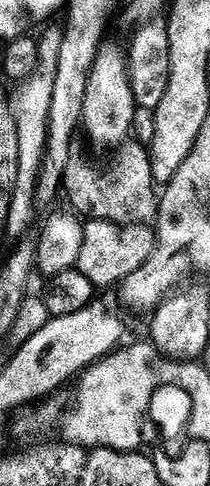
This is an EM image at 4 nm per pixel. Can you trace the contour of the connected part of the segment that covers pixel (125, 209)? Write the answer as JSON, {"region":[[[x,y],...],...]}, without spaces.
{"region":[[[125,142],[115,153],[116,161],[109,172],[82,173],[69,170],[65,173],[63,187],[68,188],[71,211],[77,217],[104,220],[116,225],[147,225],[155,221],[160,209],[158,185],[152,173],[149,149],[139,142]]]}

